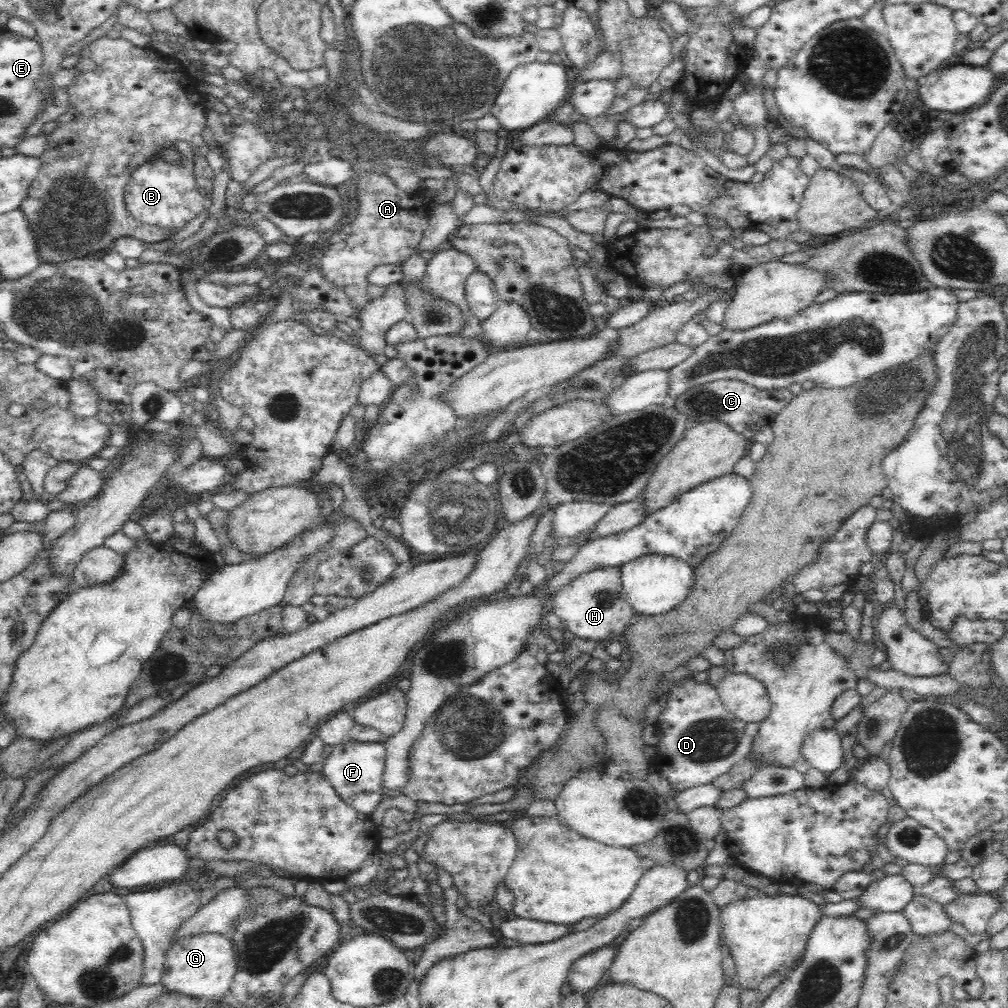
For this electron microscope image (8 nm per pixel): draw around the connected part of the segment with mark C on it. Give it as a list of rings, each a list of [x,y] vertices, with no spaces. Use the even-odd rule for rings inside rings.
[[[726,379],[690,386],[686,392],[674,398],[674,409],[688,415],[693,424],[712,421],[726,423],[732,431],[752,439],[754,432],[760,430],[762,425],[771,423],[793,398],[789,389],[760,390],[739,380]]]

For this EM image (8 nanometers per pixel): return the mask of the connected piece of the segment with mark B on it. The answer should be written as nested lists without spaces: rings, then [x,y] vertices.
[[[185,141],[177,142],[174,146],[186,157],[184,166],[169,166],[161,160],[158,153],[151,161],[132,172],[128,184],[124,188],[124,206],[129,216],[144,225],[156,226],[162,230],[177,230],[185,228],[193,219],[199,218],[208,212],[212,204],[212,198],[208,198],[199,189],[196,182],[196,170],[194,169],[194,151],[192,146]]]

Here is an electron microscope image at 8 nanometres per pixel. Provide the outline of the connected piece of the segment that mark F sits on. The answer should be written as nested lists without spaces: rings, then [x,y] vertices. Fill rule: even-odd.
[[[351,738],[333,746],[330,755],[325,758],[322,773],[346,804],[370,815],[388,795],[383,786],[386,753],[384,742],[358,742]]]

